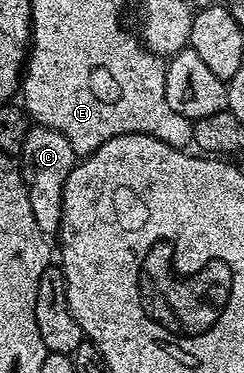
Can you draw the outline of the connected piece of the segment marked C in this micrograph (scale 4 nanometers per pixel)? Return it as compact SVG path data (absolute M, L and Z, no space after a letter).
M30 126L27 141L19 156L19 166L31 197L31 213L35 213L35 222L47 237L56 236L60 232L63 189L74 162L75 152L71 149L71 141L67 141L63 133L50 127Z

